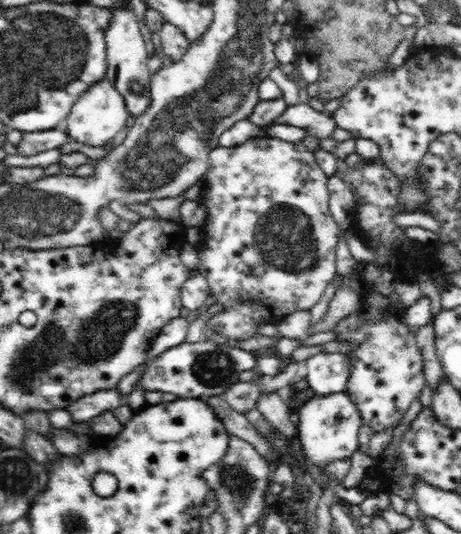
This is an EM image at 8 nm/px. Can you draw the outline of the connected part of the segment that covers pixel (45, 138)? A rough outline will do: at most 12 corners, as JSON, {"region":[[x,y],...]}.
{"region":[[61,126],[43,132],[23,132],[17,145],[30,157],[69,142]]}

